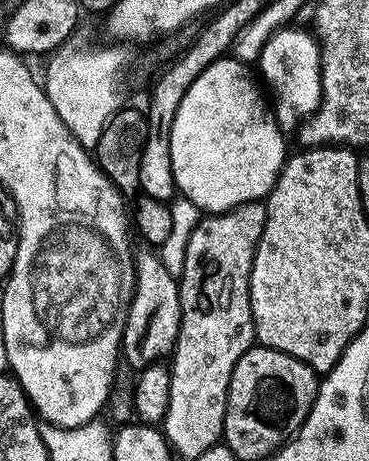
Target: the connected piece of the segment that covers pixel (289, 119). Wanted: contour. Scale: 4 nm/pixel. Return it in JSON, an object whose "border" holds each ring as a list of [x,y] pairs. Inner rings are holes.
{"border":[[[287,27],[276,31],[276,35],[272,35],[272,39],[268,39],[268,43],[264,43],[262,54],[259,55],[256,62],[257,68],[262,68],[261,80],[266,80],[265,88],[270,88],[269,96],[272,98],[272,112],[274,118],[278,121],[278,126],[283,131],[297,130],[306,118],[313,115],[318,109],[318,104],[322,102],[322,51],[318,43],[317,36],[309,28],[294,29],[295,27]]]}

